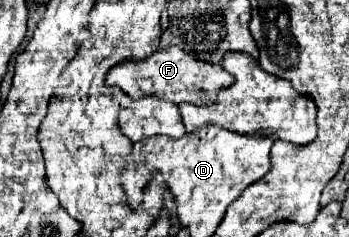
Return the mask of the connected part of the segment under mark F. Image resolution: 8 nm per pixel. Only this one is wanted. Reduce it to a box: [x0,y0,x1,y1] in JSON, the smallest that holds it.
[106,45,234,105]

